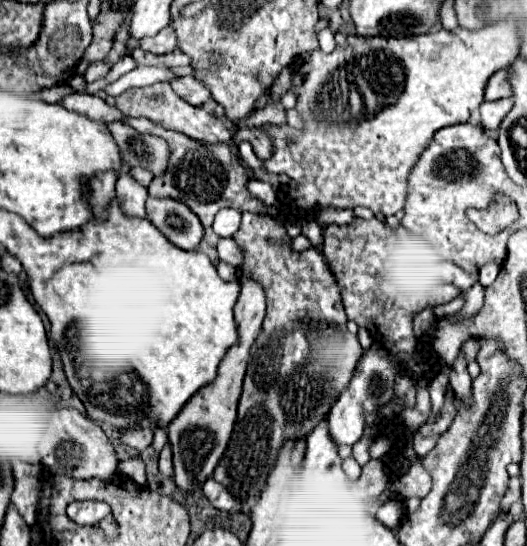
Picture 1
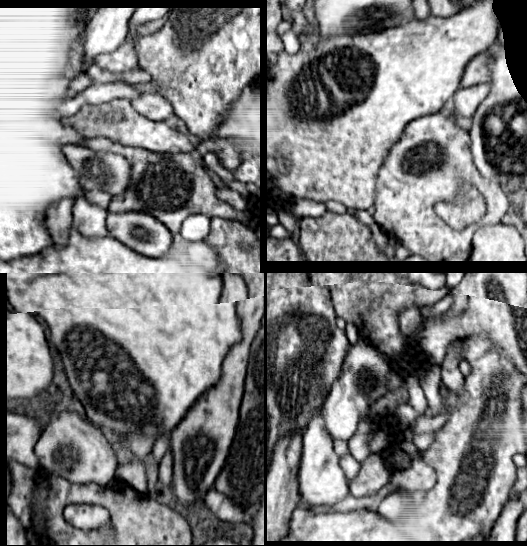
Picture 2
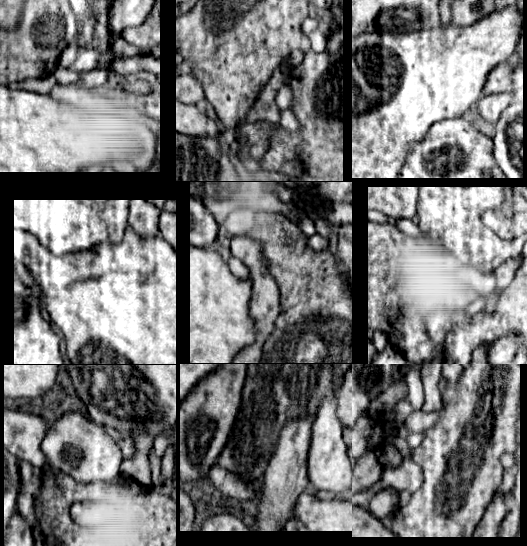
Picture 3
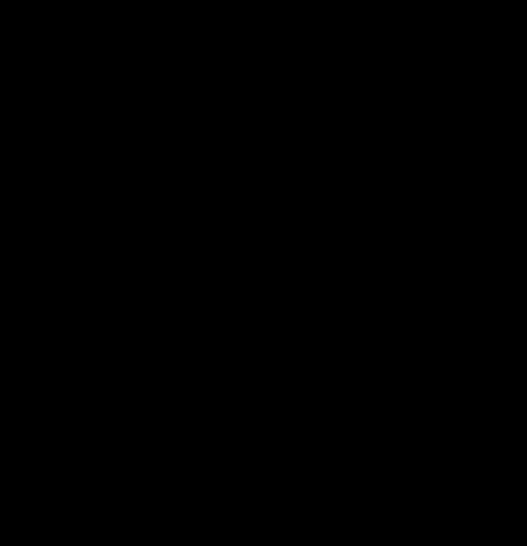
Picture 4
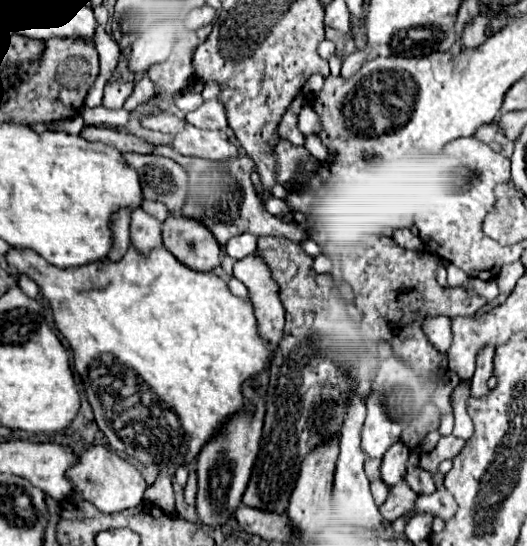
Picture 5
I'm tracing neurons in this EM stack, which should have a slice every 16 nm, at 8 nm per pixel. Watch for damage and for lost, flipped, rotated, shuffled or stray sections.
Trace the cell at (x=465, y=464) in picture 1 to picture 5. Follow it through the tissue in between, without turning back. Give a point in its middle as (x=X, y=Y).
(x=492, y=479)

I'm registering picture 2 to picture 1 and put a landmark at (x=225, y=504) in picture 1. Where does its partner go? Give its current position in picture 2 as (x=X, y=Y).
(x=226, y=514)

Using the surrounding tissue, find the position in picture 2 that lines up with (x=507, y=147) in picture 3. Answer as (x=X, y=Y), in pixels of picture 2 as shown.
(x=482, y=142)

